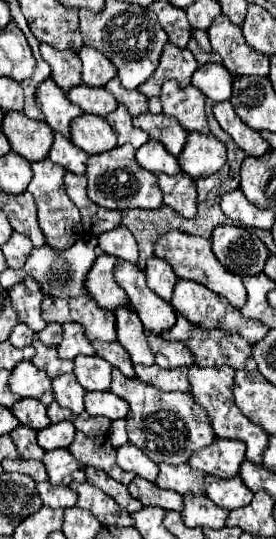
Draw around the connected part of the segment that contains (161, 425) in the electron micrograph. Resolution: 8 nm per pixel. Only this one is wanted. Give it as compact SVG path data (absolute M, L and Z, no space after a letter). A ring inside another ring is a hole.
M113 369L111 393L129 403L129 415L125 419L129 441L137 445L153 463L169 463L169 465L187 463L191 453L195 453L205 445L211 445L215 439L207 413L195 403L191 393L159 391L151 385L143 385L137 379L123 377L119 369Z

